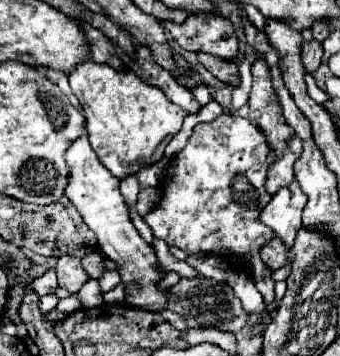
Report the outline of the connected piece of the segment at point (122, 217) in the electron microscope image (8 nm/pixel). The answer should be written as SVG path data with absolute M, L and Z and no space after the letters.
M85 131L65 151L65 161L69 167L69 179L67 179L69 183L67 183L65 195L75 205L75 209L81 213L83 221L95 233L101 251L119 265L119 273L125 283L127 303L133 307L143 307L147 311L163 309L167 303L167 293L155 287L155 283L163 277L163 273L157 271L155 251L151 249L151 245L143 241L139 231L133 227L125 201L119 193L119 179L111 175L111 171L99 161L97 153L89 145Z

